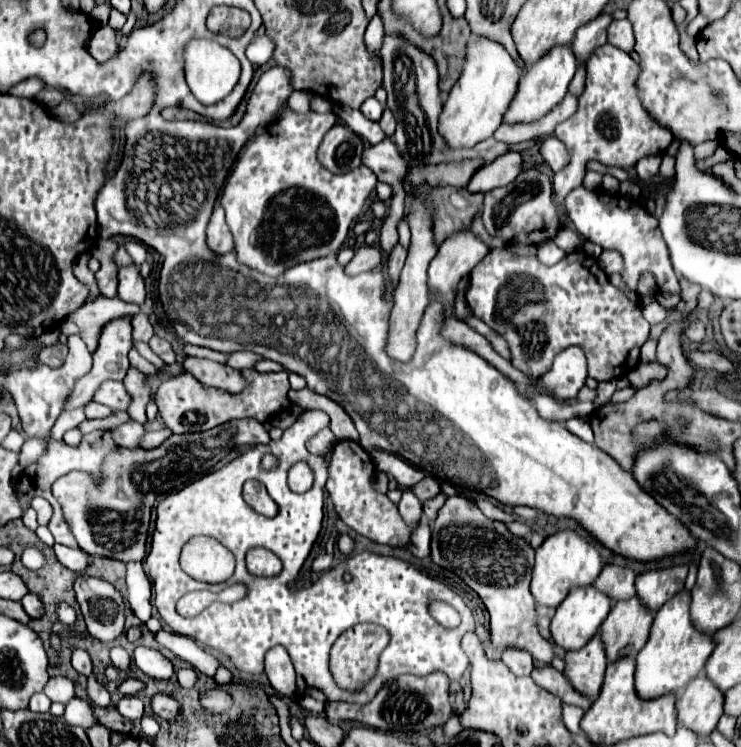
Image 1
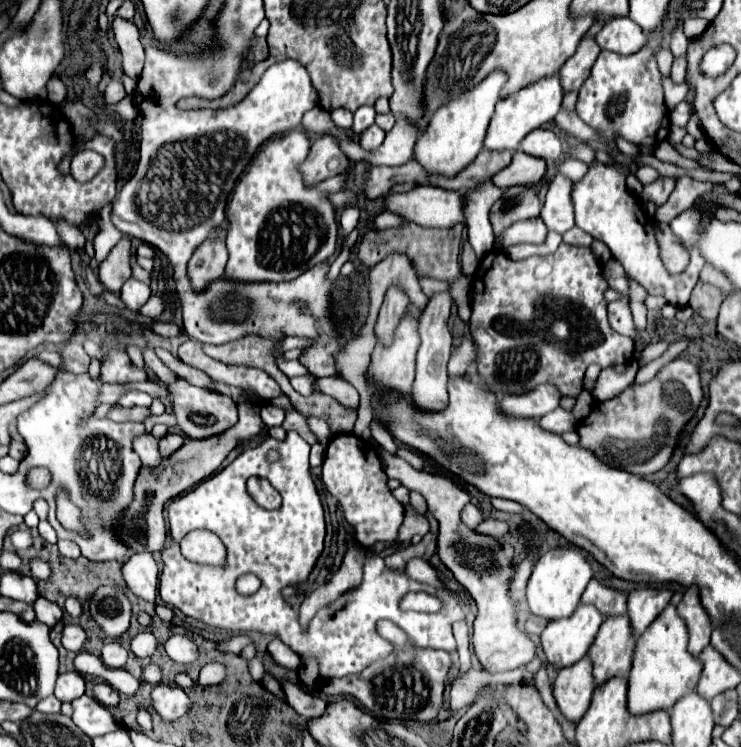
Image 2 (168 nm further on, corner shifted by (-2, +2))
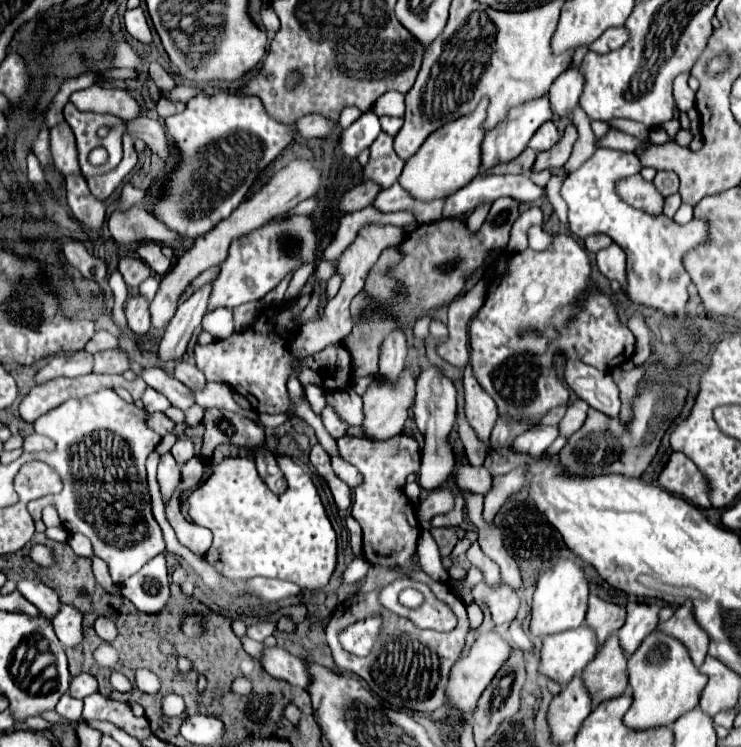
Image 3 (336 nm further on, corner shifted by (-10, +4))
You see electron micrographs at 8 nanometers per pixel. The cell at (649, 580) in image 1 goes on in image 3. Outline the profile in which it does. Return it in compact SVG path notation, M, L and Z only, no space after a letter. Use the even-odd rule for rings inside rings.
M632 600L626 608L628 618L626 624L618 630L618 636L624 652L630 656L642 644L642 640L658 626L658 612L662 604L658 600Z

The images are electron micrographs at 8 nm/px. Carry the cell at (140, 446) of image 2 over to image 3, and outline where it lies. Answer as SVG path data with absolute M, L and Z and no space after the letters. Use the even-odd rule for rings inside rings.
M170 452L160 456L160 464L158 464L158 484L160 484L160 492L164 502L172 496L172 492L176 490L180 480L180 466L174 460L174 456Z

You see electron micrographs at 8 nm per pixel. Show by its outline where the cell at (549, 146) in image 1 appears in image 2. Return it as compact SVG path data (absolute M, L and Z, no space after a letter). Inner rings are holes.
M536 128L536 132L528 134L520 148L530 154L530 156L538 156L544 160L560 160L562 156L562 142L560 138L552 132L552 130L544 130L544 128Z

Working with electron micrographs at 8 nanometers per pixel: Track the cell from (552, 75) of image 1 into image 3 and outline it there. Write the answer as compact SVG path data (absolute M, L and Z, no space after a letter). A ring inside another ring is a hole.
M540 96L540 98L534 98L532 102L524 102L520 106L514 106L506 120L502 120L498 126L494 126L492 130L486 132L484 140L482 140L482 166L484 168L490 168L494 164L500 164L500 162L510 162L514 160L528 144L528 140L534 136L534 132L548 120L552 120L552 106L550 106L550 98L548 96Z

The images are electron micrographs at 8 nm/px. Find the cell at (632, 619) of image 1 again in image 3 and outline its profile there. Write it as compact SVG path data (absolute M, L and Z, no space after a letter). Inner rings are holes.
M612 634L600 646L596 658L584 668L582 680L592 696L592 706L620 696L628 688L628 656L620 646L618 634Z

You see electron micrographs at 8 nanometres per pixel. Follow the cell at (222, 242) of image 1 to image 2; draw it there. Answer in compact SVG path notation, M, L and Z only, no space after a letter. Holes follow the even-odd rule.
M224 234L220 238L206 238L188 262L188 278L194 292L204 292L208 284L218 280L224 274L228 262L228 250L224 248Z

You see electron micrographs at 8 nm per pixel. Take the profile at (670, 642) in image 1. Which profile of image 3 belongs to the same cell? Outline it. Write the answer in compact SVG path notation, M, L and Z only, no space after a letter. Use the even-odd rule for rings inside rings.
M660 632L648 634L640 648L628 658L628 678L634 702L624 716L624 724L632 726L632 730L670 726L686 710L698 706L700 692L706 686L704 674L700 674L700 670L688 658L688 650L684 650L684 644Z

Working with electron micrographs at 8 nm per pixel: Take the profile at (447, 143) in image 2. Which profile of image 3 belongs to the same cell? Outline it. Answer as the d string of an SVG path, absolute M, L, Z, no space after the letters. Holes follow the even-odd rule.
M482 98L480 104L476 106L474 112L460 116L454 122L448 122L440 126L436 132L424 143L412 156L406 160L402 173L400 174L400 184L404 190L408 190L414 198L420 198L424 202L436 200L442 196L450 196L462 186L466 186L474 176L478 176L480 170L480 146L484 138L484 118L486 118L486 108L490 100Z

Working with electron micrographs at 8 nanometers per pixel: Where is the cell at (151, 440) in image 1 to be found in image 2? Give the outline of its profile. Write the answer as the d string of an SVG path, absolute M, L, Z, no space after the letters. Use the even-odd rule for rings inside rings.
M170 432L160 440L160 454L166 458L166 456L174 454L174 450L178 450L182 444L184 444L184 436L176 434L176 432Z

